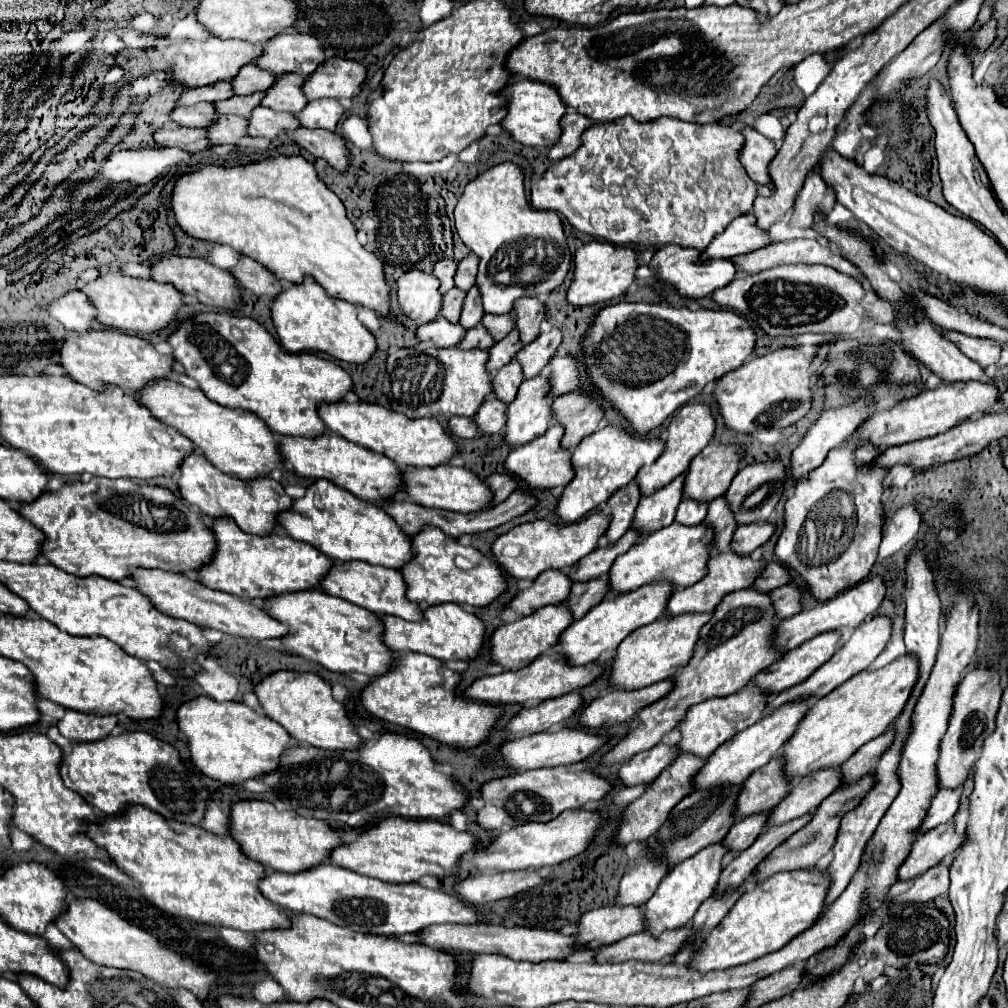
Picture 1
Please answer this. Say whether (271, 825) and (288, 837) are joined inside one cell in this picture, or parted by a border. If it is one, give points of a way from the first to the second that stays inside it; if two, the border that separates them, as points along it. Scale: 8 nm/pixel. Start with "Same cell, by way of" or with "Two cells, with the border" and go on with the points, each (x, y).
Same cell, by way of (292, 830)

